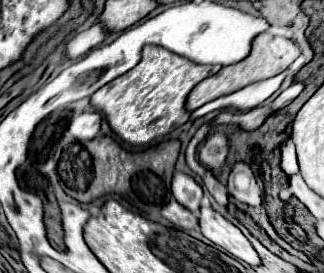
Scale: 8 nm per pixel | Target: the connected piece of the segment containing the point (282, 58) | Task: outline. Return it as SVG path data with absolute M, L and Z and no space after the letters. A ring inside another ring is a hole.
M262 33L260 37L254 39L254 45L252 45L252 53L250 57L246 57L246 61L240 61L240 63L234 63L234 65L228 65L228 67L222 67L216 75L210 75L208 79L200 81L188 95L186 99L186 109L192 113L194 109L202 107L204 103L208 101L214 101L222 95L228 95L228 93L234 93L254 81L262 81L262 79L268 79L268 77L274 77L278 73L282 73L284 69L288 69L294 59L300 55L300 49L294 41L286 39L286 37L274 37L270 33Z

